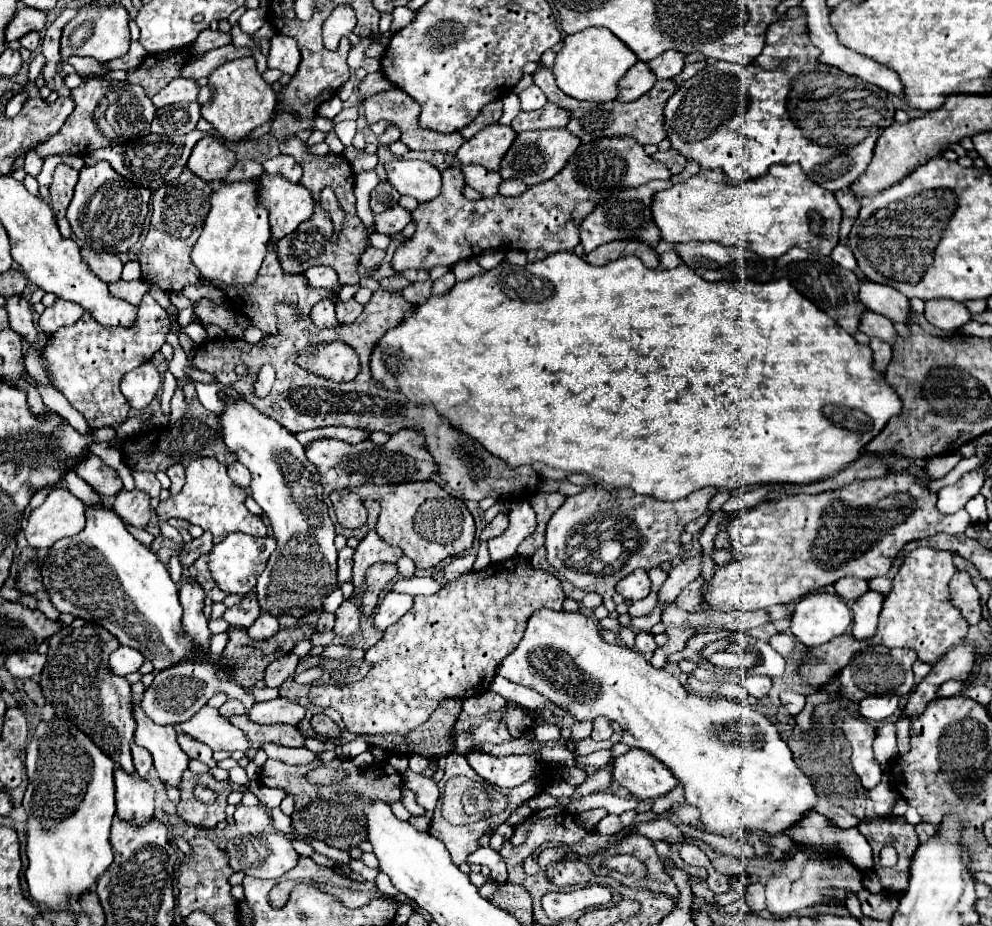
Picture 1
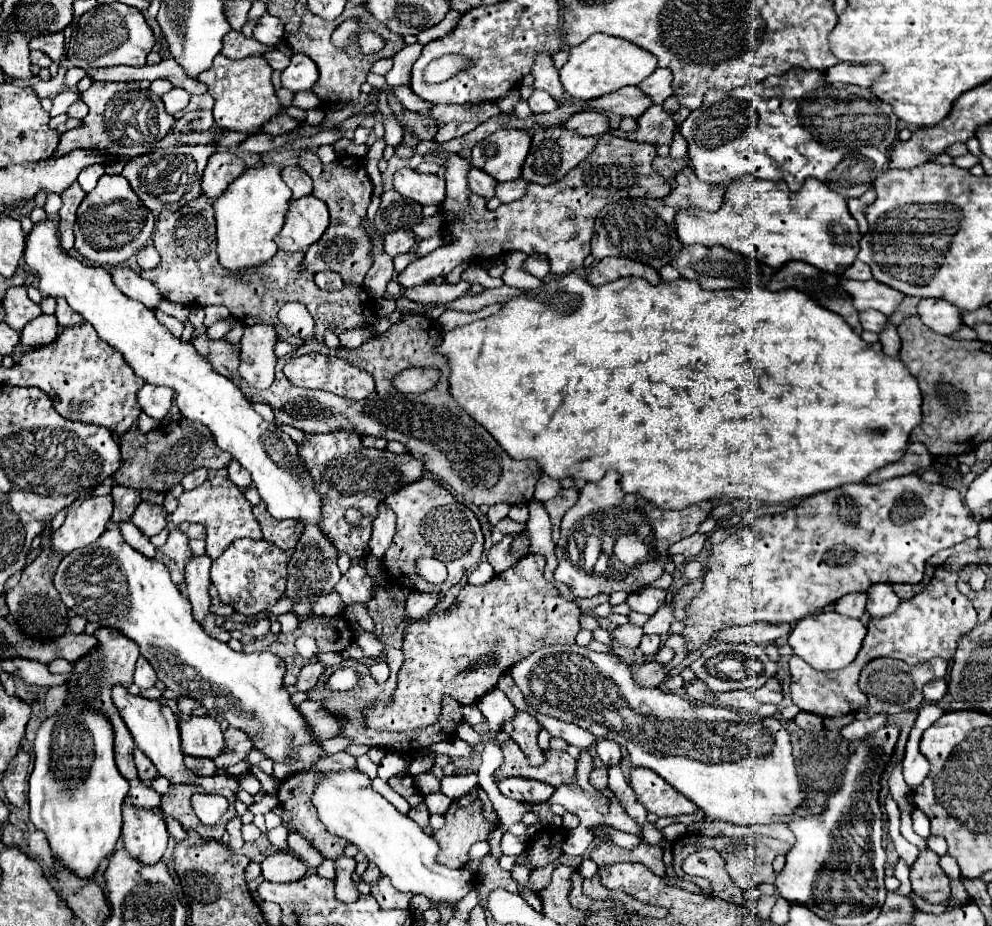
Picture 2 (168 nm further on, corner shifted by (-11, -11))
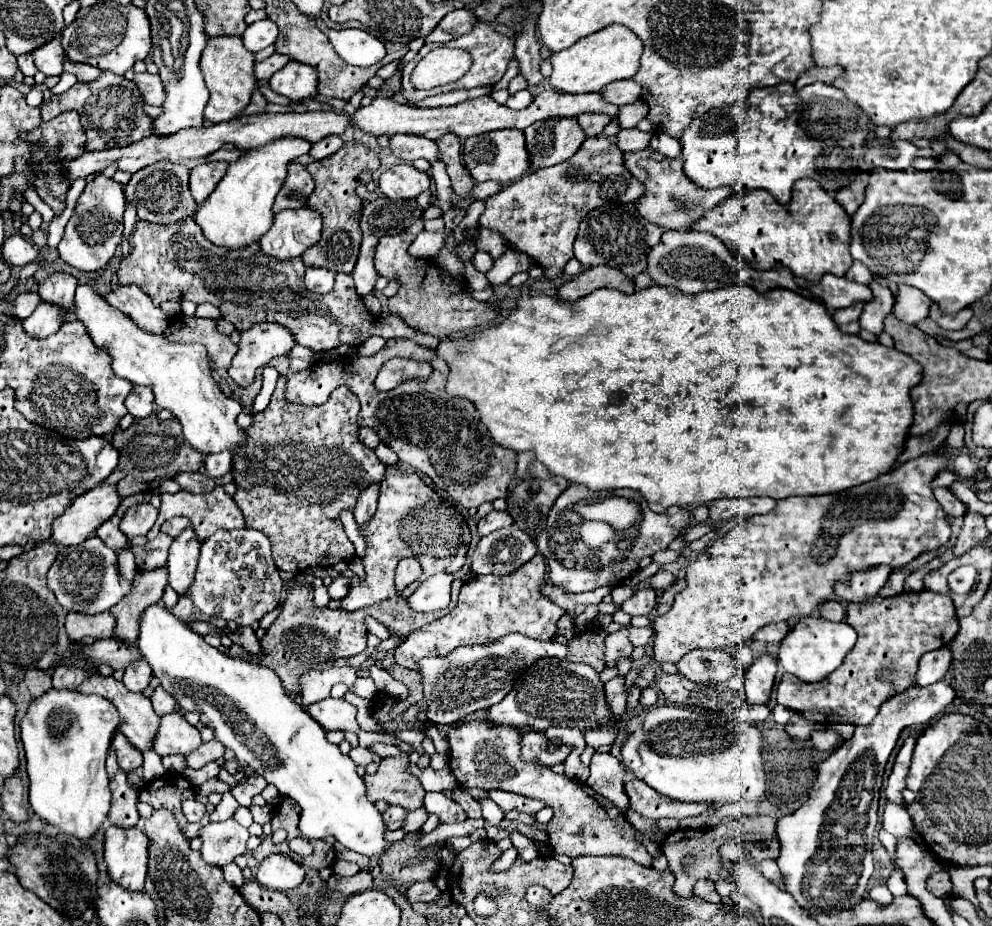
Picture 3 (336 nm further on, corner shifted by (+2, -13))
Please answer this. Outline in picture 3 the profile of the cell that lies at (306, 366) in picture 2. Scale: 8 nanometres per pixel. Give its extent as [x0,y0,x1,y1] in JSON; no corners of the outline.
[232,374,388,574]

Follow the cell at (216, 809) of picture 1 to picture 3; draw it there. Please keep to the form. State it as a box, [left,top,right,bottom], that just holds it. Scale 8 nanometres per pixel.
[140,774,214,838]

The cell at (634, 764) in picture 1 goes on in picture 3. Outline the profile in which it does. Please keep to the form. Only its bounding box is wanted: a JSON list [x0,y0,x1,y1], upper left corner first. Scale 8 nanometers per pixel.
[624,778,708,820]

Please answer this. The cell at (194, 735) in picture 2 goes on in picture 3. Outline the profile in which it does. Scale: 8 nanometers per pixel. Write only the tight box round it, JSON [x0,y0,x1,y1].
[154,712,202,756]

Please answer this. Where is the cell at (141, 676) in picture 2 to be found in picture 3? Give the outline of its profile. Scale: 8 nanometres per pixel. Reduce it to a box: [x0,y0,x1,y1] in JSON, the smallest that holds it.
[124,658,152,692]

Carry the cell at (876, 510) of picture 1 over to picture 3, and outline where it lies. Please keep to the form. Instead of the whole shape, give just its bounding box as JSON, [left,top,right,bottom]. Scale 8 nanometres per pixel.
[636,452,952,690]

